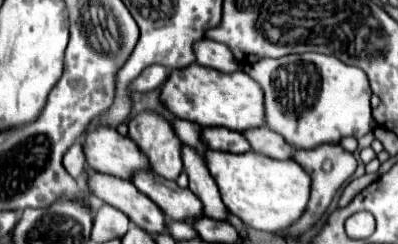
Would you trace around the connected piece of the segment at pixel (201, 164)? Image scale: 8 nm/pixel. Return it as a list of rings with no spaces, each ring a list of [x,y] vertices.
[[[183,144],[181,146],[181,160],[183,160],[183,170],[189,178],[189,190],[197,194],[201,204],[205,204],[205,216],[213,220],[229,220],[229,210],[221,202],[219,190],[215,180],[211,178],[205,160],[199,156],[199,152],[193,146]]]

